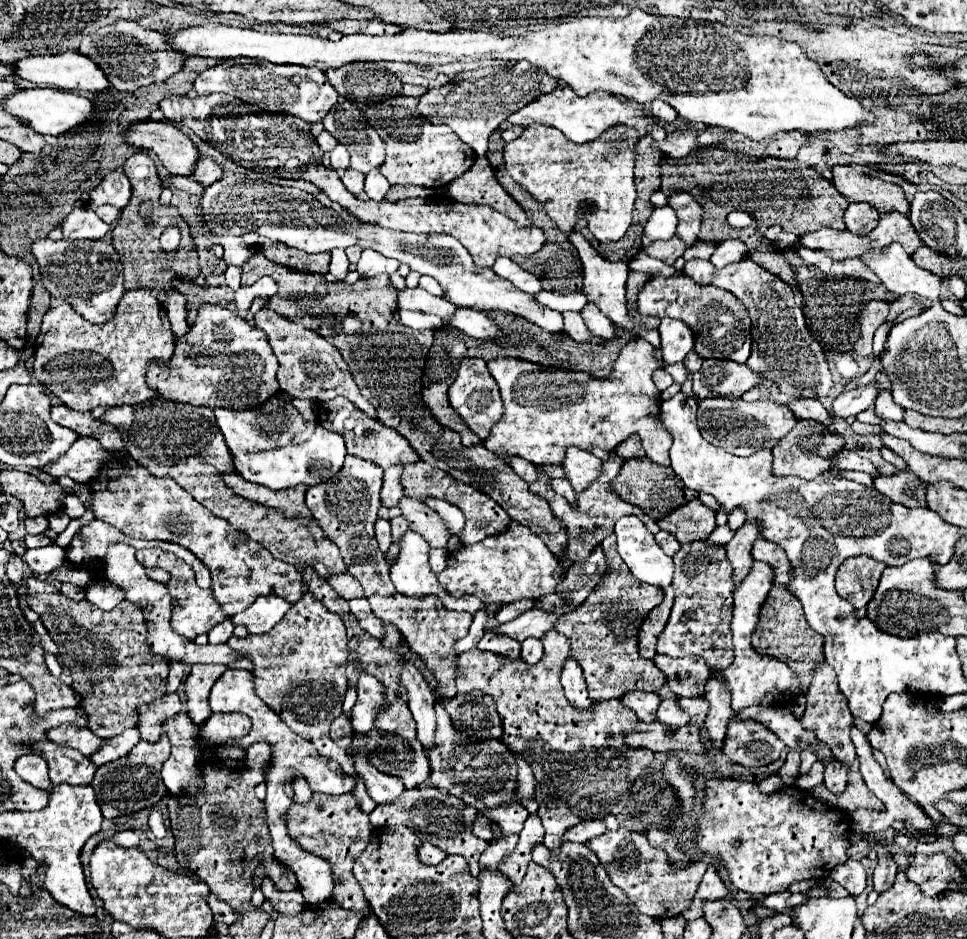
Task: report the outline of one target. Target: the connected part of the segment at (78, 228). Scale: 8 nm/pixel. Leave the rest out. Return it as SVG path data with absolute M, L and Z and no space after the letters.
M80 206L74 208L62 222L62 232L64 238L72 238L72 240L100 240L112 226L106 224L92 208L88 206Z

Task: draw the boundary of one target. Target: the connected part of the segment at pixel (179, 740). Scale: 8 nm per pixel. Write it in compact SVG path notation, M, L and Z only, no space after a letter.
M180 712L178 716L172 716L172 720L166 720L164 728L174 746L194 746L196 744L198 726L192 724L192 718L188 718L186 712Z

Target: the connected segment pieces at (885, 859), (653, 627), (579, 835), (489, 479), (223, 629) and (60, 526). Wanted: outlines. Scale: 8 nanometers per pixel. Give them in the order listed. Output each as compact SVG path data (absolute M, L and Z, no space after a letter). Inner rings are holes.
M876 844L876 852L878 852L878 866L874 868L872 882L874 882L876 892L884 892L894 884L894 876L898 872L898 866L892 860L892 854L886 848L882 848L882 844Z
M668 588L664 594L664 602L660 606L656 606L646 618L644 624L640 626L640 644L638 644L638 652L644 658L654 658L654 644L658 634L664 630L668 616L670 616L670 608L674 602L674 590Z
M594 820L594 822L582 822L582 824L576 824L572 826L566 834L564 834L564 840L572 840L572 842L588 842L600 834L606 832L606 826L604 822L600 820Z
M258 250L246 264L242 264L242 284L254 284L262 276L272 276L278 284L278 294L272 296L268 308L290 320L302 322L304 328L312 328L340 350L362 396L376 408L378 420L382 424L398 430L424 462L432 464L434 468L446 470L454 480L460 480L488 494L496 504L506 510L506 514L514 522L526 524L532 534L540 536L552 554L556 554L558 558L564 554L568 532L564 532L564 524L560 524L560 520L552 516L548 502L542 496L530 492L528 482L520 478L508 462L492 456L492 452L488 452L484 444L462 446L460 436L440 426L426 410L420 398L420 386L424 360L434 342L434 332L412 330L400 322L396 302L398 290L390 284L390 276L380 274L374 278L360 278L354 284L330 284L322 274L300 274L296 270L288 270L286 266L268 260ZM348 314L362 320L360 334L346 336L344 332L340 332L340 320Z
M224 620L224 622L216 624L216 626L208 632L210 642L226 642L226 640L232 636L232 630L234 630L234 626L232 626L230 620Z
M56 512L56 514L52 514L52 518L48 518L48 520L50 520L50 528L54 528L58 534L64 532L66 526L68 526L68 522L70 522L70 518L68 518L64 512Z

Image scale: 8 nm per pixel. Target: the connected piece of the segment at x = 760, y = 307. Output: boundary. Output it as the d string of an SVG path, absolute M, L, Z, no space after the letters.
M694 258L684 266L684 272L698 284L730 290L748 308L752 320L752 354L746 364L752 370L762 372L766 378L772 378L782 392L796 398L820 398L822 394L830 392L832 374L828 370L826 354L804 326L804 314L796 306L794 292L786 282L782 282L776 274L758 266L750 258L732 262L720 270L716 270L710 260Z

